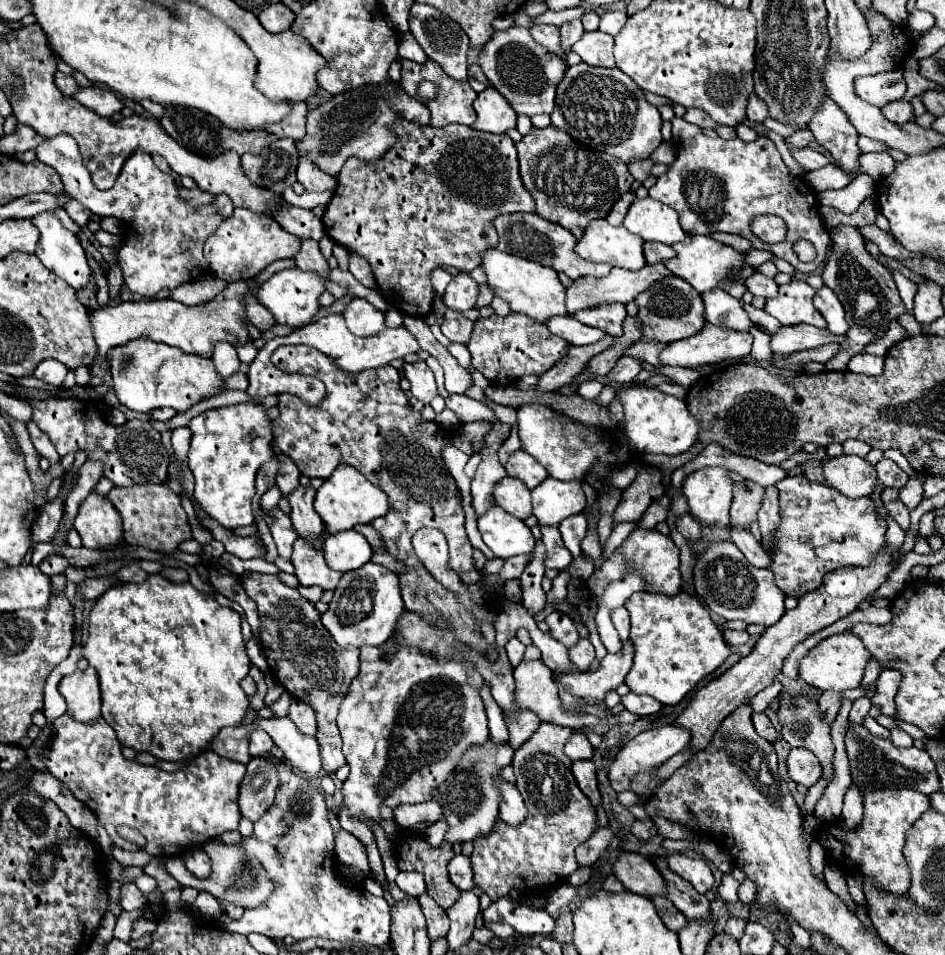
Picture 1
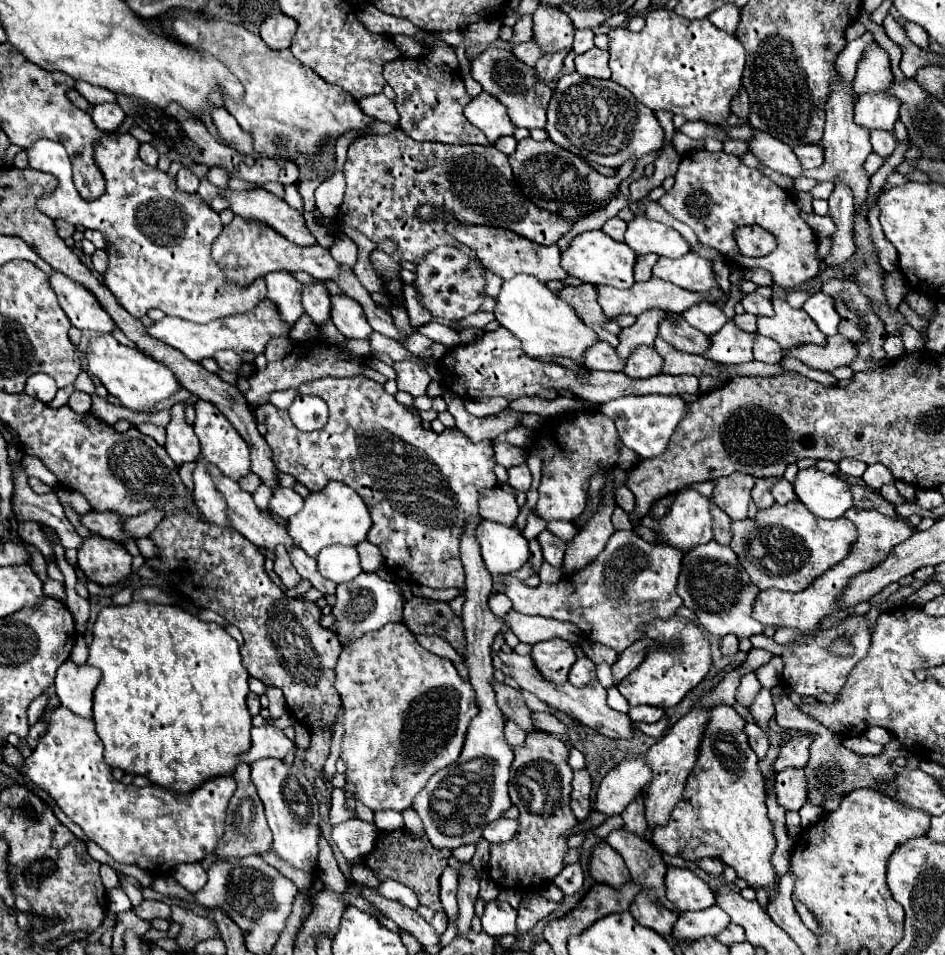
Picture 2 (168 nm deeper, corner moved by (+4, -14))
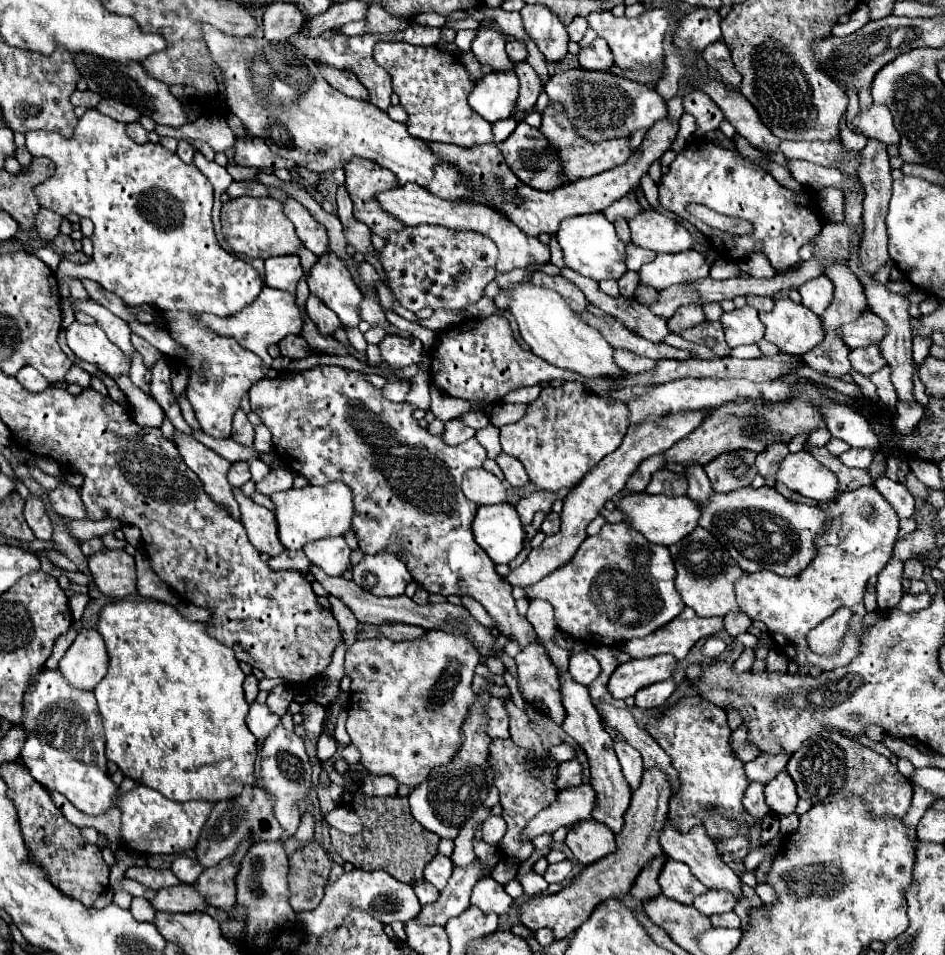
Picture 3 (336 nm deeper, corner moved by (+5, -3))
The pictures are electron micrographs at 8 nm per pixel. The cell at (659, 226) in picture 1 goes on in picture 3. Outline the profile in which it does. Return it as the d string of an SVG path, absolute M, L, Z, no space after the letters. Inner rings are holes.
M640 211L628 221L632 243L656 253L678 253L692 247L692 235L676 221L656 211Z

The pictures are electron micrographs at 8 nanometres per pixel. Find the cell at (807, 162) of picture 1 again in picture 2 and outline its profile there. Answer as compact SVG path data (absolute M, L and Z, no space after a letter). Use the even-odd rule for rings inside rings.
M753 132L753 138L749 140L749 152L755 154L763 166L769 166L785 176L799 178L803 172L791 146L775 140L773 136L767 136L767 132Z

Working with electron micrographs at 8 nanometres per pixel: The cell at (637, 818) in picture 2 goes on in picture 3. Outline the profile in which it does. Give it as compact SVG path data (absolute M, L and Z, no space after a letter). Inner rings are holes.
M616 741L614 749L616 749L618 761L622 765L622 773L624 773L626 781L628 781L630 789L636 791L640 787L640 779L642 779L642 773L644 773L640 753L634 747L630 747L626 741Z

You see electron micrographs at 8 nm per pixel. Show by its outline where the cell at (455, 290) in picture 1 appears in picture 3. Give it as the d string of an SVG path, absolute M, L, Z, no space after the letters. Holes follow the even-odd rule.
M418 225L388 237L386 247L380 251L380 263L390 279L394 295L406 309L414 313L424 307L466 309L482 297L484 287L496 275L496 245L478 233L450 231L438 225Z

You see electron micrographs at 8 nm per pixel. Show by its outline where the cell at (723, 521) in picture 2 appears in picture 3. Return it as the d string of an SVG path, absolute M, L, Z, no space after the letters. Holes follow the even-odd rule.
M692 465L692 467L686 467L686 479L690 483L688 487L688 495L694 499L694 501L700 501L700 503L706 503L710 497L712 497L712 485L704 473L704 469L700 465Z

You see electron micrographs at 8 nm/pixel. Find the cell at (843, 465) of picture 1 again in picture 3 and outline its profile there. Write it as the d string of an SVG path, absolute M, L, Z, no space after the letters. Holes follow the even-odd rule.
M788 453L780 465L778 481L814 501L832 501L838 495L838 477L814 461L812 453Z

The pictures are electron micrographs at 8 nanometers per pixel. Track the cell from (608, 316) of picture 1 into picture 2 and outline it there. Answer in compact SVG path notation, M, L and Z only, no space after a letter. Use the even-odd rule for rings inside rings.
M581 284L577 288L563 288L561 292L557 292L557 296L561 300L565 300L569 306L573 306L573 310L577 312L577 316L597 332L599 340L603 342L609 342L611 346L617 346L619 344L619 338L613 336L611 332L603 330L603 322L605 322L605 314L603 310L599 308L599 302L597 302L597 292L595 292L595 286L593 284Z

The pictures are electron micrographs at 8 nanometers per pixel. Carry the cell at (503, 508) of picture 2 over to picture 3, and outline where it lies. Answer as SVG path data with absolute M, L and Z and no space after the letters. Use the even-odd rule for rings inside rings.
M470 469L462 481L462 491L476 505L506 503L506 487L502 481L486 469Z

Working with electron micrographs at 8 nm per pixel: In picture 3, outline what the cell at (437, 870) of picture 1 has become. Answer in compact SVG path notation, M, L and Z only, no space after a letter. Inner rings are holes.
M356 789L352 797L352 809L360 815L364 823L362 835L344 835L336 829L330 829L332 845L336 853L350 861L356 869L374 871L374 869L386 869L392 877L396 877L402 883L420 883L424 879L424 867L434 859L438 853L440 837L436 833L426 831L418 821L414 821L408 799L406 797L374 797L366 799L360 789Z

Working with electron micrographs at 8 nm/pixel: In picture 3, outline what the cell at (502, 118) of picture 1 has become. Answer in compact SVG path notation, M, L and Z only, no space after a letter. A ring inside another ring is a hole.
M490 73L482 77L468 95L468 105L490 123L512 117L516 101L518 101L516 73Z

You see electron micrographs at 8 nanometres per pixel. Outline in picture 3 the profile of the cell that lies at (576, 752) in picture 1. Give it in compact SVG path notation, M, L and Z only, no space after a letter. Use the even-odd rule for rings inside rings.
M560 743L560 745L552 747L550 751L554 753L554 757L556 757L556 761L558 761L558 763L562 763L562 761L570 761L570 759L574 759L574 757L576 757L574 747L572 747L572 745L568 745L568 743Z

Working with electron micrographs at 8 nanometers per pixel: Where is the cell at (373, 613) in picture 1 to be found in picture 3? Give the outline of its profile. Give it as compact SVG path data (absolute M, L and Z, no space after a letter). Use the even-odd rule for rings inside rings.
M392 551L366 555L364 561L360 561L354 567L352 573L356 585L378 597L386 597L386 595L398 597L412 581L410 571Z

